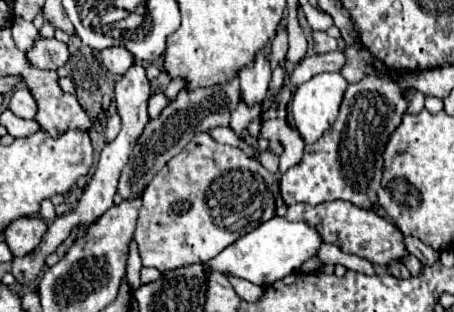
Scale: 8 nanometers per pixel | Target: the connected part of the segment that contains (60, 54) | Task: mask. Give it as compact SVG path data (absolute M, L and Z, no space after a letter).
M39 39L35 47L27 53L31 63L39 69L57 69L67 63L69 51L65 43L59 43L57 39Z

